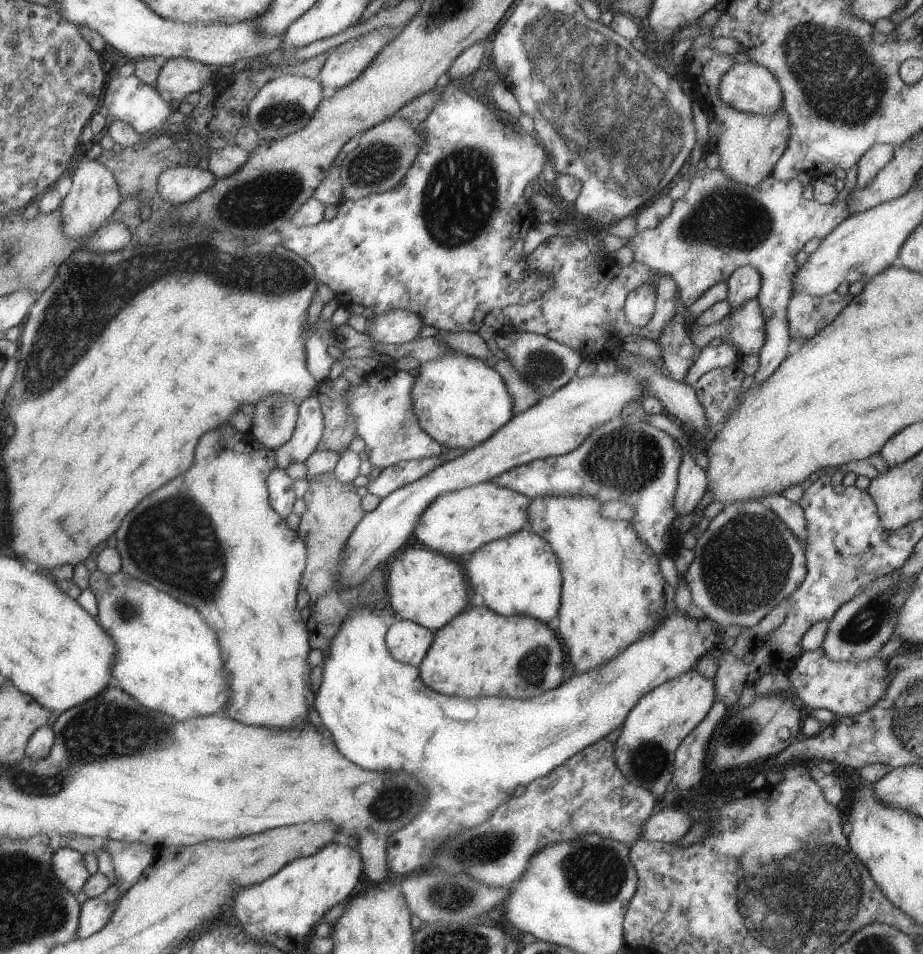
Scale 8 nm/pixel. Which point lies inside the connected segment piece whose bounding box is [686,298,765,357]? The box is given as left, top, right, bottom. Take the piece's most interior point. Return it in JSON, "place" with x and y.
{"place":[744,328]}

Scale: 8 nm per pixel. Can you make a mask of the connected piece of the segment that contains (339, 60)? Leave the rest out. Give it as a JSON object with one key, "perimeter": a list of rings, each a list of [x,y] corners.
{"perimeter":[[[379,27],[371,29],[357,38],[350,38],[336,47],[327,49],[324,52],[326,56],[325,62],[317,76],[317,81],[322,86],[324,98],[333,96],[337,89],[354,81],[368,67],[368,64],[375,58],[375,55],[389,42],[387,34],[396,37],[399,33],[399,27],[392,29]]]}

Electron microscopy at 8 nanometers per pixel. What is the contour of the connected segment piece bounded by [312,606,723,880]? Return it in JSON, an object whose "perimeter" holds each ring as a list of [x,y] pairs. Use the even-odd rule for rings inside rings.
{"perimeter":[[[356,606],[347,613],[317,669],[315,678],[321,674],[321,684],[319,688],[314,688],[312,708],[331,733],[336,749],[347,760],[362,769],[378,773],[405,770],[413,774],[429,792],[423,810],[387,839],[389,874],[399,880],[415,873],[415,870],[421,870],[439,842],[443,842],[449,834],[483,822],[496,806],[512,796],[517,786],[526,786],[535,778],[544,777],[576,752],[619,728],[631,707],[646,692],[690,671],[707,653],[718,654],[723,650],[722,629],[716,623],[705,616],[695,618],[676,608],[673,613],[661,617],[649,634],[623,647],[613,658],[571,676],[555,690],[539,694],[539,698],[467,698],[431,690],[422,681],[418,667],[397,662],[384,641],[387,629],[382,608]]]}

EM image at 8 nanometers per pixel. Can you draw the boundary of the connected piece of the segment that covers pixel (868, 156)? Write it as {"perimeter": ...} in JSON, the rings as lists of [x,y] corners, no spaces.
{"perimeter":[[[875,143],[859,157],[859,160],[856,162],[855,185],[858,189],[867,186],[875,178],[879,169],[889,162],[893,149],[893,145]]]}

